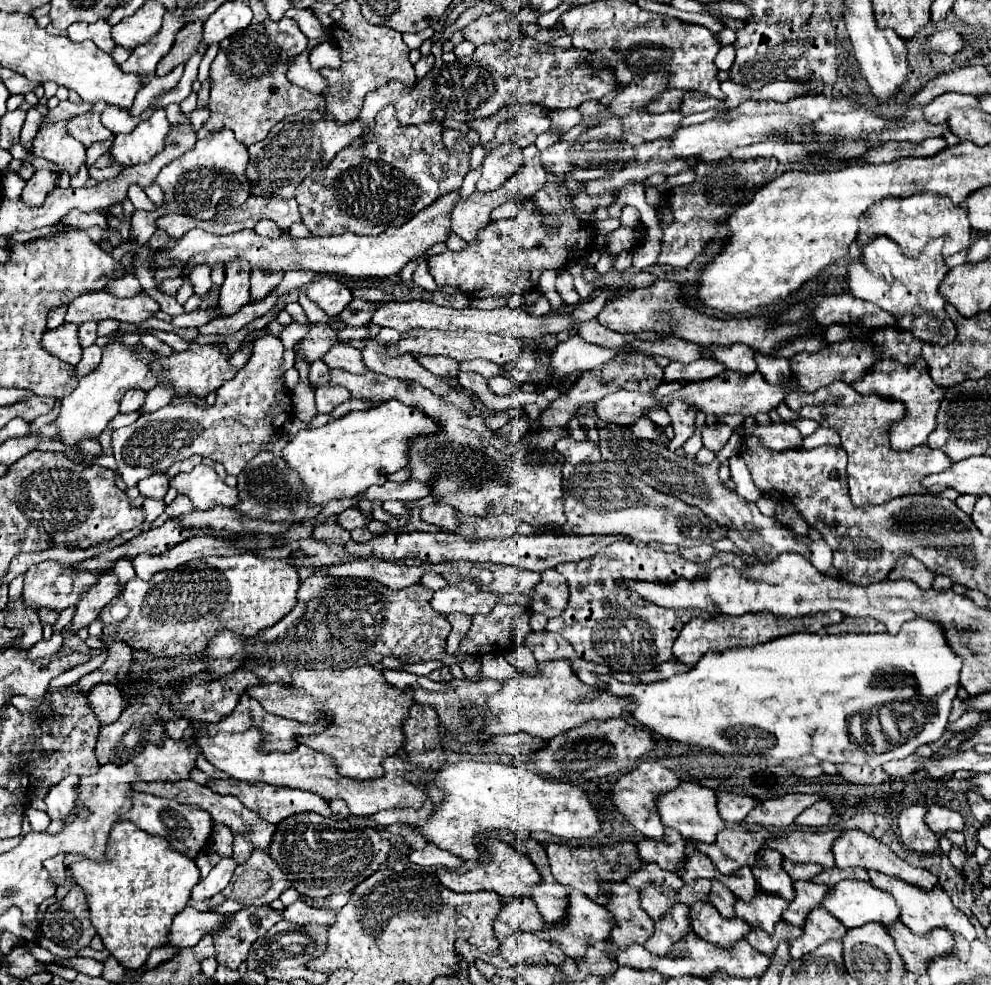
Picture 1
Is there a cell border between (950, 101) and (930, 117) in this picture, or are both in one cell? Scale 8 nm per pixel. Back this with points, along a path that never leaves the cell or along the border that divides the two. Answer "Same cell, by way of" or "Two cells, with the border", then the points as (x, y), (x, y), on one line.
Same cell, by way of (929, 114)

